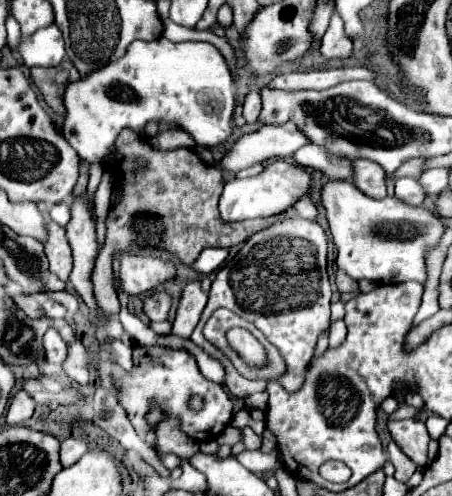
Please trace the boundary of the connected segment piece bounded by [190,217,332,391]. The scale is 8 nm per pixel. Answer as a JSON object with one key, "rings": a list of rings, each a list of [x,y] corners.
{"rings":[[[290,217],[252,235],[236,257],[216,273],[208,305],[190,339],[212,357],[202,327],[218,307],[232,309],[236,315],[254,323],[280,349],[286,361],[286,373],[280,383],[290,391],[300,389],[306,365],[314,355],[316,339],[330,323],[332,289],[326,273],[326,245],[324,229],[302,217]]]}

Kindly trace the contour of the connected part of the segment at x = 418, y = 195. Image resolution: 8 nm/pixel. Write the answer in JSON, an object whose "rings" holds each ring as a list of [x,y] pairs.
{"rings":[[[398,179],[396,181],[396,197],[402,201],[408,201],[408,205],[422,205],[422,201],[426,199],[422,187],[412,179]]]}

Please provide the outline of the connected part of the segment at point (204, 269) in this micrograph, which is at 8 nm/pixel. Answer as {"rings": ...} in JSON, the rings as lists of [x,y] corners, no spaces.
{"rings":[[[216,247],[216,249],[204,249],[200,253],[200,257],[196,259],[196,263],[192,265],[192,269],[210,275],[212,271],[216,271],[224,263],[226,257],[228,257],[228,249],[220,249],[220,247]]]}

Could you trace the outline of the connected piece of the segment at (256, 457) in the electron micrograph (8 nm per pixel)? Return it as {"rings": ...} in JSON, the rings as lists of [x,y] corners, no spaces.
{"rings":[[[274,449],[272,453],[262,453],[262,451],[242,451],[236,455],[236,459],[252,473],[260,475],[264,471],[276,471],[282,467],[280,453]]]}

